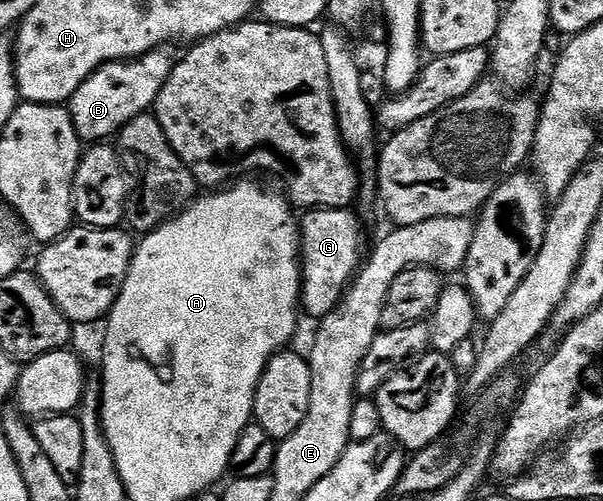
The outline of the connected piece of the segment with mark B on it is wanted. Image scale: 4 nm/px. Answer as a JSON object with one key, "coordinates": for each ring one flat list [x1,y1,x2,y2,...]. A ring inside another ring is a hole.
{"coordinates":[[156,49,137,59,106,63,80,85,69,101,69,110,84,144,94,145,110,140,110,135,111,138,118,136,119,130,133,121,133,117,148,114,154,108,165,81,176,65,169,52,167,49]]}

